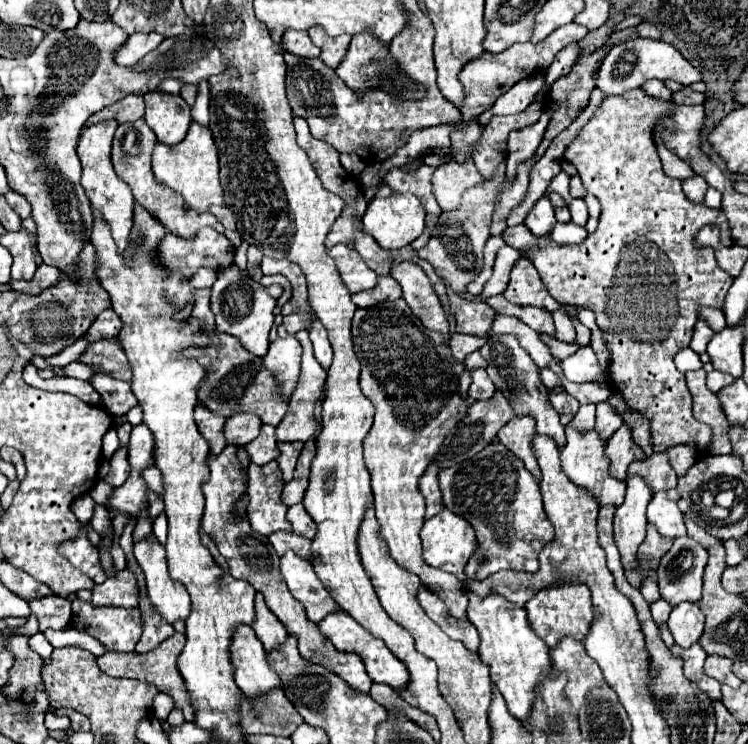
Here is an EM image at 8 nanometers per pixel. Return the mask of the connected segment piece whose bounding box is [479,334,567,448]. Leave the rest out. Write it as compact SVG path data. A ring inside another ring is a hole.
M511 334L491 336L483 344L483 348L479 352L487 360L487 374L489 374L489 378L493 380L497 390L503 390L503 394L507 394L507 400L511 402L513 412L517 416L533 416L535 422L537 422L535 432L537 434L547 434L549 438L555 438L555 444L559 448L563 448L563 442L567 442L565 440L565 426L561 426L559 414L555 412L555 408L549 402L549 390L539 380L537 364L531 360L527 350L523 350L519 346L517 338L511 336Z

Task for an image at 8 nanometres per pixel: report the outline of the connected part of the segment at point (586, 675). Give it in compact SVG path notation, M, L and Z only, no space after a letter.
M563 638L557 648L551 648L553 668L559 672L565 672L569 682L565 688L565 694L571 702L573 714L579 712L579 708L585 704L585 696L595 686L605 686L603 674L593 658L587 656L581 642L573 638Z

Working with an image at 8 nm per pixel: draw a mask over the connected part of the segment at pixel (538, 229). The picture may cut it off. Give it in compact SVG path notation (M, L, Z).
M541 196L535 206L531 208L531 212L525 218L525 226L529 228L529 232L533 232L535 236L547 236L551 234L553 226L555 226L555 214L553 214L553 204L549 202L547 196Z

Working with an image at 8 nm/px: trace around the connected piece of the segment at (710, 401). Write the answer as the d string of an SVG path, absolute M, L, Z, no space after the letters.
M705 370L687 372L687 386L693 396L693 416L699 422L705 422L713 430L711 446L707 446L707 454L731 454L731 442L729 442L729 422L721 410L719 398L705 386Z

